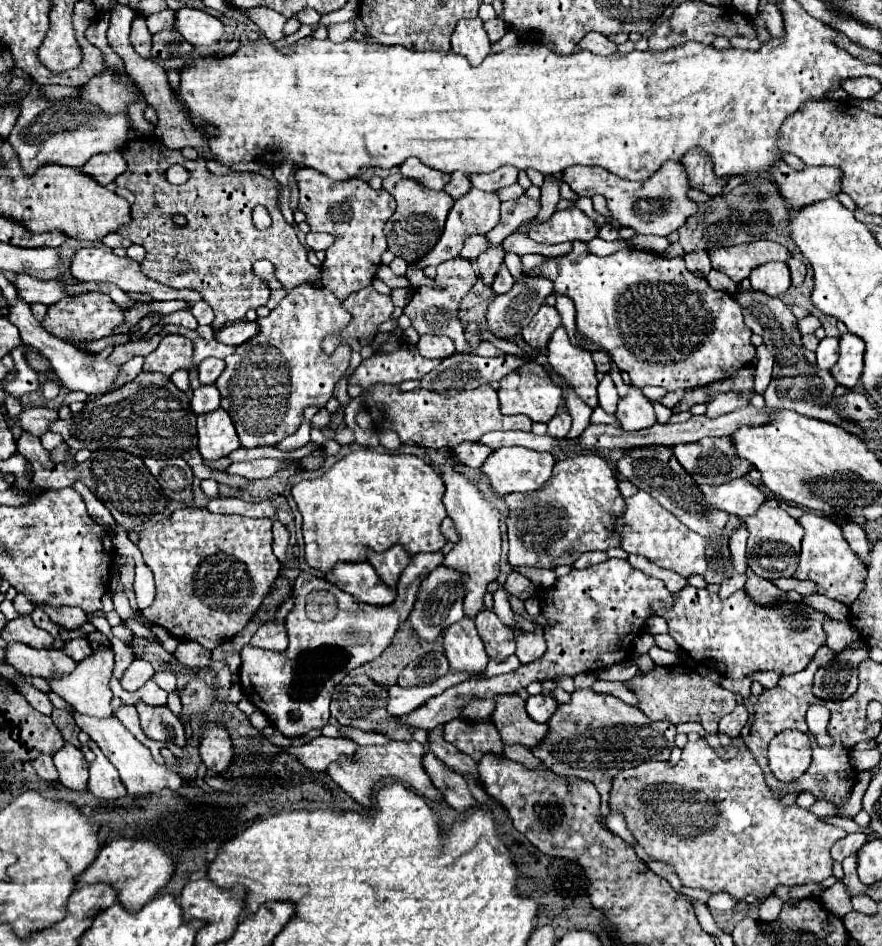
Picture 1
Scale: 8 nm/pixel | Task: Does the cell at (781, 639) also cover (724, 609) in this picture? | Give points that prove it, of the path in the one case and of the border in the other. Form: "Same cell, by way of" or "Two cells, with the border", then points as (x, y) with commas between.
Same cell, by way of (776, 633)

